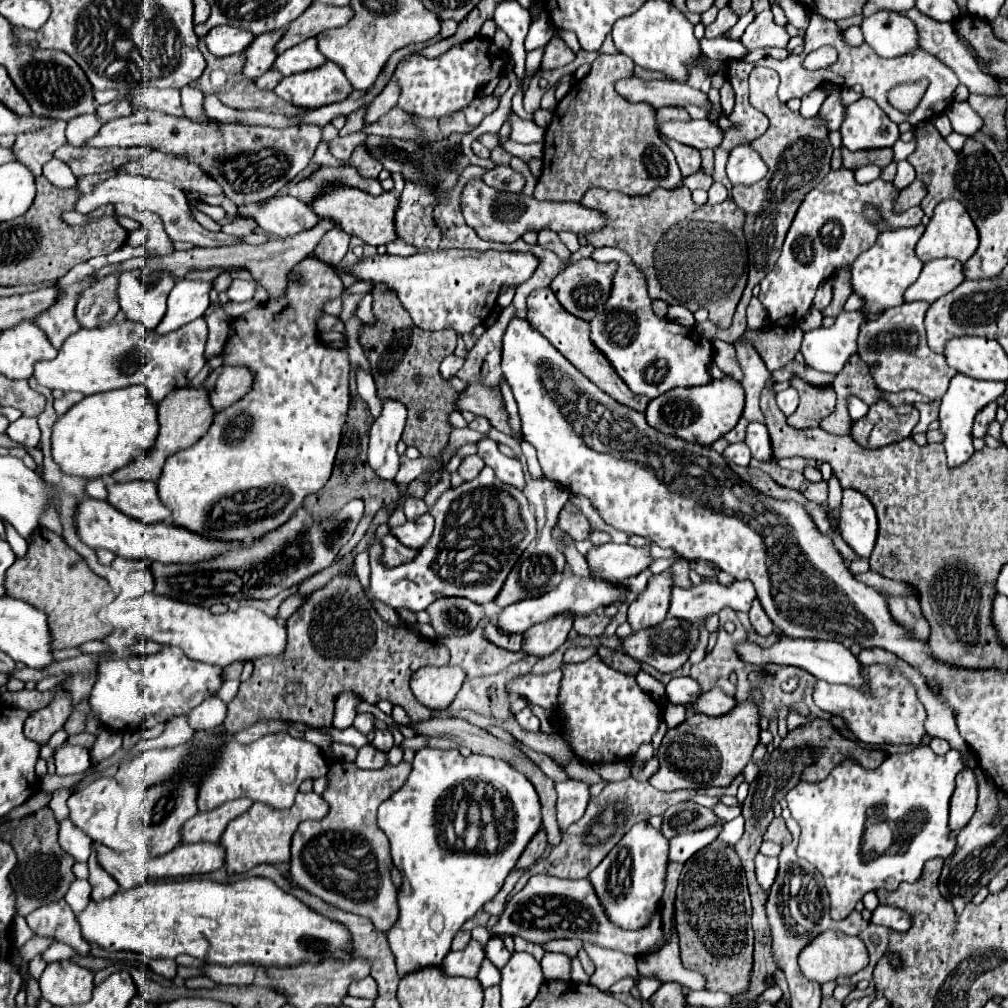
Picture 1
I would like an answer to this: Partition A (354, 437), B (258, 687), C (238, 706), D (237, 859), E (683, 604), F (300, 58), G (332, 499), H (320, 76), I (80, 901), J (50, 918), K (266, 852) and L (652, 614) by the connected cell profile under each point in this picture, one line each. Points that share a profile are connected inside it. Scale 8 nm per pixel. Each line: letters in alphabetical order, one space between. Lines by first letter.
A G
B C
D K
E
F
H
I
J
L

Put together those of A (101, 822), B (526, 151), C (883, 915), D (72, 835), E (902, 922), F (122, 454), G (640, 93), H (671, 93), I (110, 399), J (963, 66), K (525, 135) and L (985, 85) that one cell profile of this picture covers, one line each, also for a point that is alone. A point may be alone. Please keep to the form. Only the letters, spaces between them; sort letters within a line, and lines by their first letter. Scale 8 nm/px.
A
B
C E
D
F I
G H
J L
K

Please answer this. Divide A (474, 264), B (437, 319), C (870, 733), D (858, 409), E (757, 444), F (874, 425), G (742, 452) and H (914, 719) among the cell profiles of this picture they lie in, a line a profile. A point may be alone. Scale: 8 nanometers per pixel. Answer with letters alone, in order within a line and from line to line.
A B
C H
D
E
F
G

